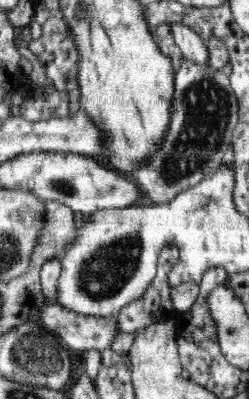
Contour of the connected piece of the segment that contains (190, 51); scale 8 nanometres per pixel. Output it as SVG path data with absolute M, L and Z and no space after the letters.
M172 22L170 33L181 56L193 60L195 63L208 63L209 52L206 38L195 33L189 26L181 22Z

